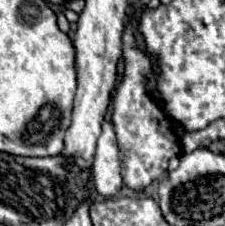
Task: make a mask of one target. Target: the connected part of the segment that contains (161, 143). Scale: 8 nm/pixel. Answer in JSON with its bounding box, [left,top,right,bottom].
[111,27,181,191]

